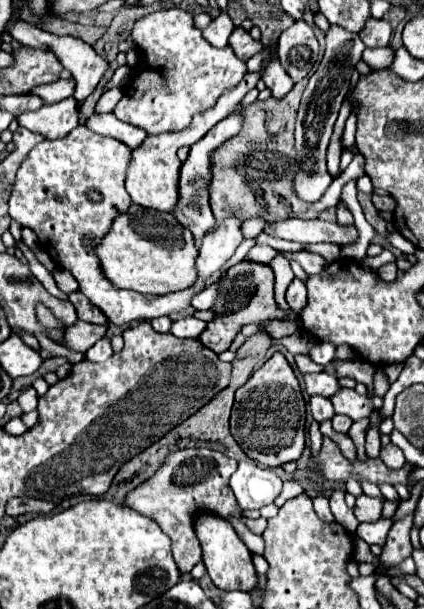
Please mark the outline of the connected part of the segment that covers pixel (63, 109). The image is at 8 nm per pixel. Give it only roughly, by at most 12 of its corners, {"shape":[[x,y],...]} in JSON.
{"shape":[[73,98],[17,116],[19,126],[63,138],[79,126]]}

